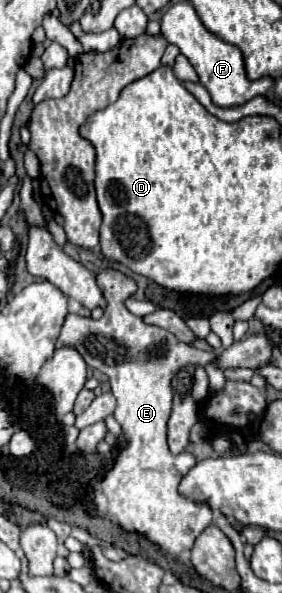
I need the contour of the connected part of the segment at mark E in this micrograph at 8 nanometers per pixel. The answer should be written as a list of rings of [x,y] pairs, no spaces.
[[[107,269],[97,275],[97,283],[107,300],[105,315],[95,321],[69,313],[57,337],[55,349],[63,349],[65,345],[77,349],[89,367],[109,375],[111,391],[117,399],[113,415],[123,427],[125,443],[121,445],[113,467],[101,479],[101,491],[107,497],[111,521],[127,533],[143,535],[163,553],[177,557],[179,553],[189,551],[199,533],[211,525],[211,509],[203,503],[193,503],[185,497],[179,497],[177,493],[181,477],[195,465],[197,459],[188,452],[173,455],[167,447],[171,381],[183,365],[213,363],[217,353],[189,347],[183,341],[177,341],[173,333],[161,327],[145,325],[141,317],[131,315],[125,309],[123,299],[131,297],[137,285],[121,271]]]

